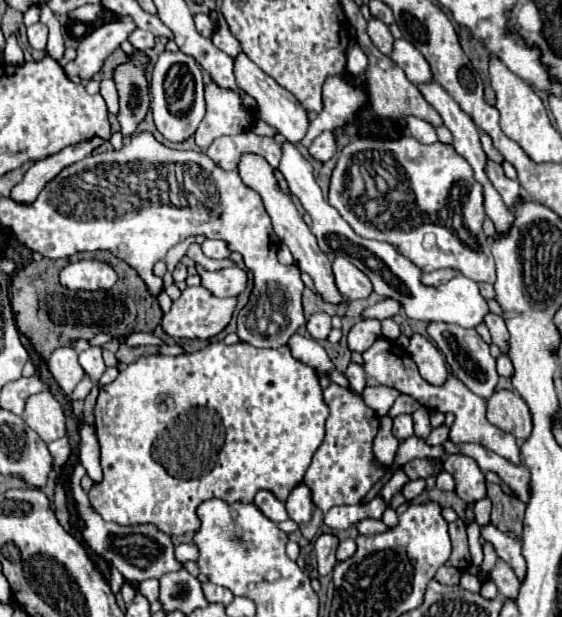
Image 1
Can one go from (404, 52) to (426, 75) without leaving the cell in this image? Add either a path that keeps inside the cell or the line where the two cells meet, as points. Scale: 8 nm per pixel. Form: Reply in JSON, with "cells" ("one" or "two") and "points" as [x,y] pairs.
{"cells":"one","points":[[424,69]]}

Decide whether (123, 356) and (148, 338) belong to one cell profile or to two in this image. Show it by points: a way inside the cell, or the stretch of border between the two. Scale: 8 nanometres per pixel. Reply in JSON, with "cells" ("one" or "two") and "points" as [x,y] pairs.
{"cells":"two","points":[[123,341],[128,347],[149,346],[151,348]]}

